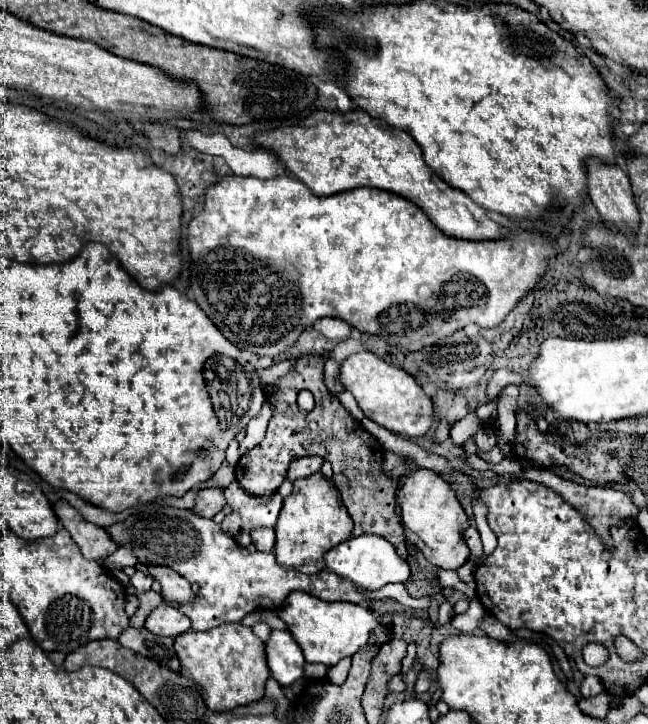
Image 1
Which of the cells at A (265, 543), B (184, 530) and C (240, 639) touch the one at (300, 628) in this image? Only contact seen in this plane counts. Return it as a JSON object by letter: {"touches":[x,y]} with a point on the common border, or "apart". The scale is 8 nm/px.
{"A":"apart","B":{"touches":[316,597]},"C":"apart"}

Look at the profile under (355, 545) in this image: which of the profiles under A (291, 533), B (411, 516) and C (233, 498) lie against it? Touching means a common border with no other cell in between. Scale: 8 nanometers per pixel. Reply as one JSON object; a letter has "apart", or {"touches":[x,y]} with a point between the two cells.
{"A":{"touches":[330,549]},"B":"apart","C":"apart"}

